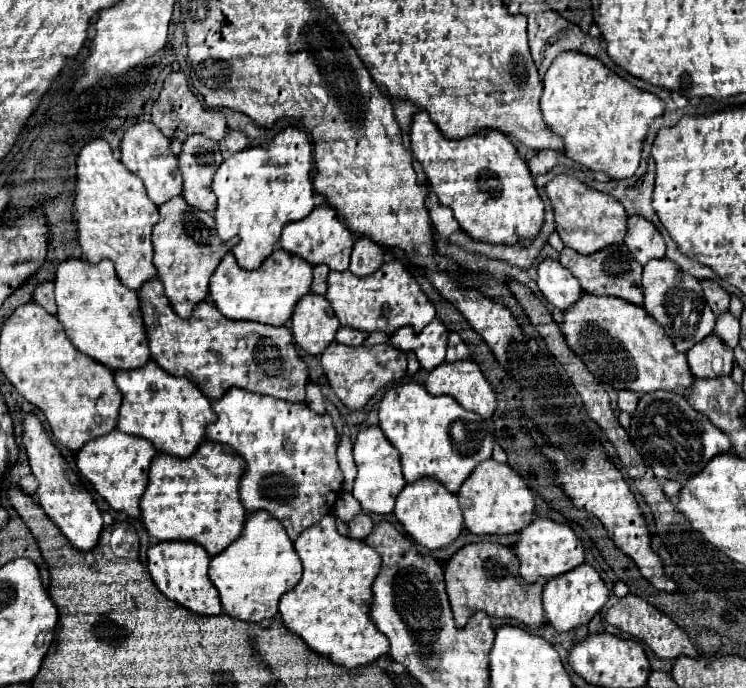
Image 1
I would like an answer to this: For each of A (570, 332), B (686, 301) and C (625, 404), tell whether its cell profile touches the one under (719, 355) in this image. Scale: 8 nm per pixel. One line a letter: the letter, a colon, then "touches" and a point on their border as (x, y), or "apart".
A: touches (688, 365)
B: touches (698, 341)
C: apart

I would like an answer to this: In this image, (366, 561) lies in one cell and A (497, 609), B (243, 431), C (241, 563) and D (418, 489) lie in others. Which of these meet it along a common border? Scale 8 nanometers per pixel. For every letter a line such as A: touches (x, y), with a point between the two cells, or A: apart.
A: apart
B: touches (312, 525)
C: touches (299, 580)
D: apart

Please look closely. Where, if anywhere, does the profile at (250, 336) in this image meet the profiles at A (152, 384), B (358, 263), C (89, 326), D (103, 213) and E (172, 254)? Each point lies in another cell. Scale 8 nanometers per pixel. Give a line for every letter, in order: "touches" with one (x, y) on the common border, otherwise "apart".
A: touches (181, 376)
B: apart
C: touches (143, 324)
D: touches (146, 281)
E: touches (171, 306)

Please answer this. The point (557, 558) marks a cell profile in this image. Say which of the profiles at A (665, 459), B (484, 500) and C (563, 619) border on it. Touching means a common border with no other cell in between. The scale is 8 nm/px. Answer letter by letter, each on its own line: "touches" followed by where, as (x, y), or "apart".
A: apart
B: touches (528, 523)
C: touches (565, 572)

